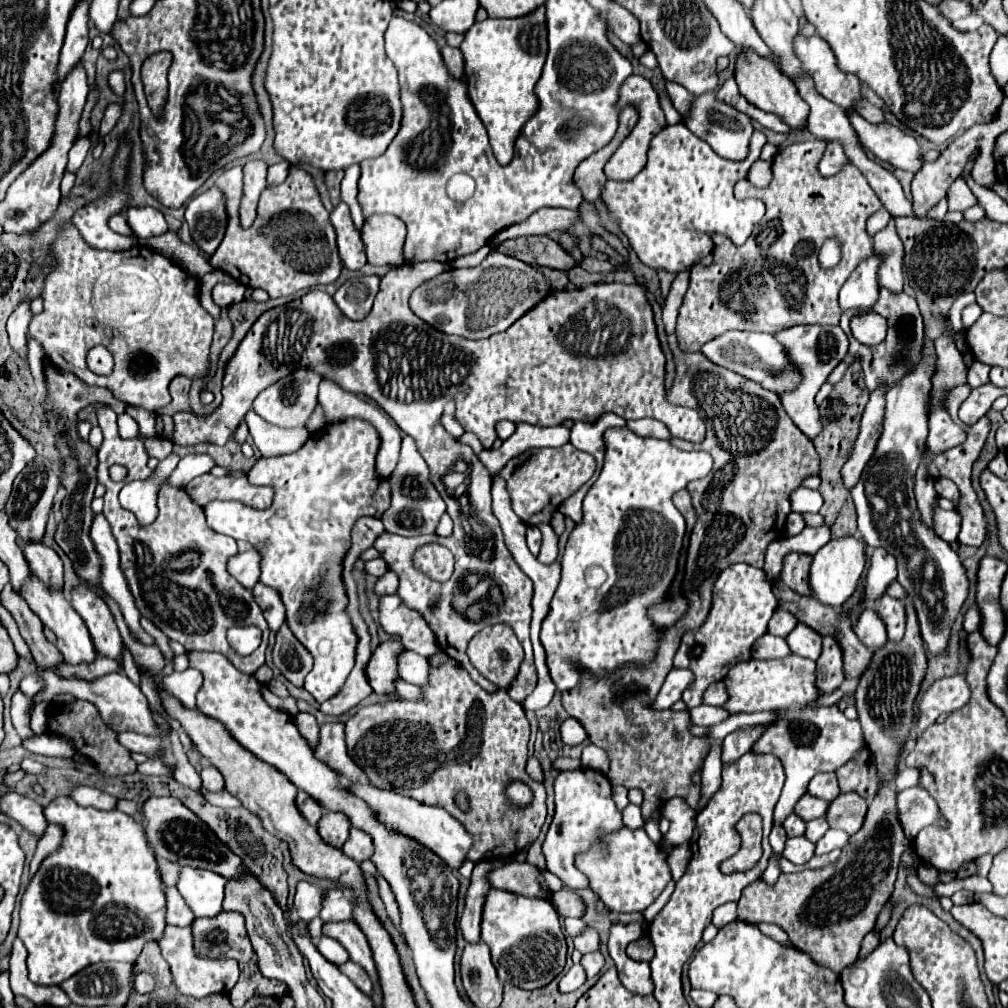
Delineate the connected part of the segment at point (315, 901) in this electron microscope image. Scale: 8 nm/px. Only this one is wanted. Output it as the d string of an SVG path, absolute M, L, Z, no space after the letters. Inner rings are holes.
M301 881L297 885L297 893L293 897L293 907L297 911L297 917L305 923L315 919L319 915L319 897L323 895L323 889L313 883Z

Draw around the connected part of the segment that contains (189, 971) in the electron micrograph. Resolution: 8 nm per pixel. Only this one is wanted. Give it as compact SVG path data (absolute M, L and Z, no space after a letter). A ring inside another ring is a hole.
M167 925L163 937L159 939L161 955L169 963L173 983L181 995L189 995L195 999L203 999L215 993L229 993L239 979L240 970L234 959L201 959L193 951L193 937L191 927L177 927Z

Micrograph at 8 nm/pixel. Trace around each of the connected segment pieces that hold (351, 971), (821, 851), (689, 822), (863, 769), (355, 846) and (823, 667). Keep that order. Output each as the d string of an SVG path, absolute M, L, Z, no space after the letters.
M347 961L347 963L339 965L339 971L345 973L345 975L347 975L347 977L349 977L349 979L351 979L363 993L371 995L371 991L373 991L373 983L371 983L367 971L365 971L361 965L357 965L357 963L353 963L353 961Z
M829 829L819 841L817 841L817 849L815 849L815 855L825 855L825 853L831 853L833 849L837 847L845 847L849 835L845 831L839 831L839 829Z
M673 797L663 805L661 813L671 823L671 827L663 839L673 843L675 847L681 843L687 843L691 839L693 827L695 827L695 813L687 805L687 801L683 797Z
M867 747L859 749L859 753L851 761L847 761L843 767L835 771L835 775L839 781L841 793L853 791L865 797L867 801L871 801L883 787L883 781L879 779L879 773L877 773L875 755Z
M351 827L349 831L349 837L345 841L345 845L341 847L341 851L345 855L349 855L353 861L361 863L365 859L369 859L373 855L373 841L371 841L371 835L367 835L365 831L361 829L355 829Z
M837 635L823 637L823 653L817 659L817 687L821 693L833 693L843 683L843 649Z

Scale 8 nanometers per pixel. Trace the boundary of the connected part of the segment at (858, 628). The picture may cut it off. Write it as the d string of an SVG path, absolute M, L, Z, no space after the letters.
M865 609L859 619L853 623L853 631L859 637L859 641L871 649L877 651L887 643L887 631L883 627L883 621L879 619L879 615L875 615L875 609Z

